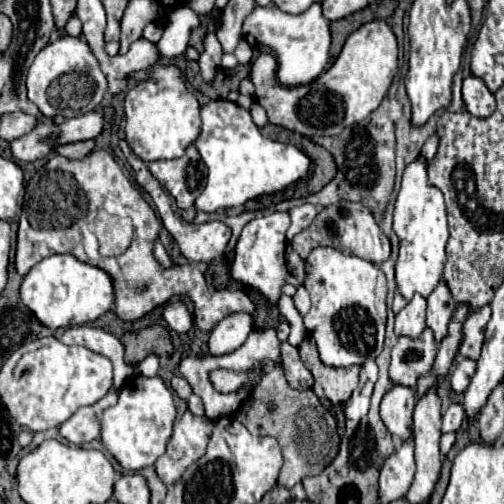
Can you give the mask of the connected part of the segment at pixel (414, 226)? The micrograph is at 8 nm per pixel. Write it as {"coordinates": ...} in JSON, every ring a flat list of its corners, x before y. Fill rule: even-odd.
{"coordinates":[[423,157,405,167,393,213,393,231,399,237,399,259,395,265,397,291,403,295,405,301,409,301,415,293,429,297,443,275,449,231,443,193,427,183,427,161]]}

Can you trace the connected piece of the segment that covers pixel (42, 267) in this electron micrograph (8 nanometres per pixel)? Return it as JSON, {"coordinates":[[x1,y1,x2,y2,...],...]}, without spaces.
{"coordinates":[[51,255,31,267,31,271,23,277,19,295,23,305,33,311,41,325,51,329,73,327,95,321,111,309,113,281,105,271,77,261,73,255]]}

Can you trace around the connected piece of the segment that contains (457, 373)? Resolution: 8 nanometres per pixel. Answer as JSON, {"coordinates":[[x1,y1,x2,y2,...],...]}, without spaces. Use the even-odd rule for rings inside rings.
{"coordinates":[[463,359,463,361,459,361,459,365,455,367,455,371,453,371,453,375,451,375,451,389,453,389,457,395,461,395,461,393,467,389,467,385,469,385,473,373,475,373,475,367,477,367,477,363,471,361,471,359]]}

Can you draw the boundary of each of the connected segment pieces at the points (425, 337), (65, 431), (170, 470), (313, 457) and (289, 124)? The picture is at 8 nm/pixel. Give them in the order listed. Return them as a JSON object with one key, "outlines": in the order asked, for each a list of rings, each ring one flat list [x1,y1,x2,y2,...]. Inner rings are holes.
{"outlines":[[[429,329,421,333,419,339,399,337,397,345,391,351,391,365,389,365,389,379,391,385,403,387,417,387,417,379,421,373,429,373,437,355,435,339]],[[111,389,101,401,97,401,95,405,89,407,81,407,73,417,69,417,61,427,61,435,75,445,81,443,89,443,93,439,99,437,99,421,101,421,101,413,103,409,111,407,117,403,119,397,119,389]],[[185,411,185,415,175,423,173,437,167,443,165,455,155,461,155,471,167,487,175,485,185,469,205,455,211,431,213,421,209,421,205,415,197,417,191,411]],[[277,365,267,371,259,387,241,403,235,417,253,433,253,435,273,435,283,449,283,467,279,473,281,487,293,487,303,477,319,475,337,455,340,436,337,433,335,417,321,405,317,395,309,391,297,391,285,381,283,369],[273,401,275,409,269,411,267,403]],[[369,21,353,31,335,63,315,81,301,87,279,85,275,75,275,57,261,53,253,65,249,79,255,85,255,101,265,107,269,123,281,125,305,137,337,135,345,127,363,121,373,113,385,97,397,71,397,39,385,21]]]}

